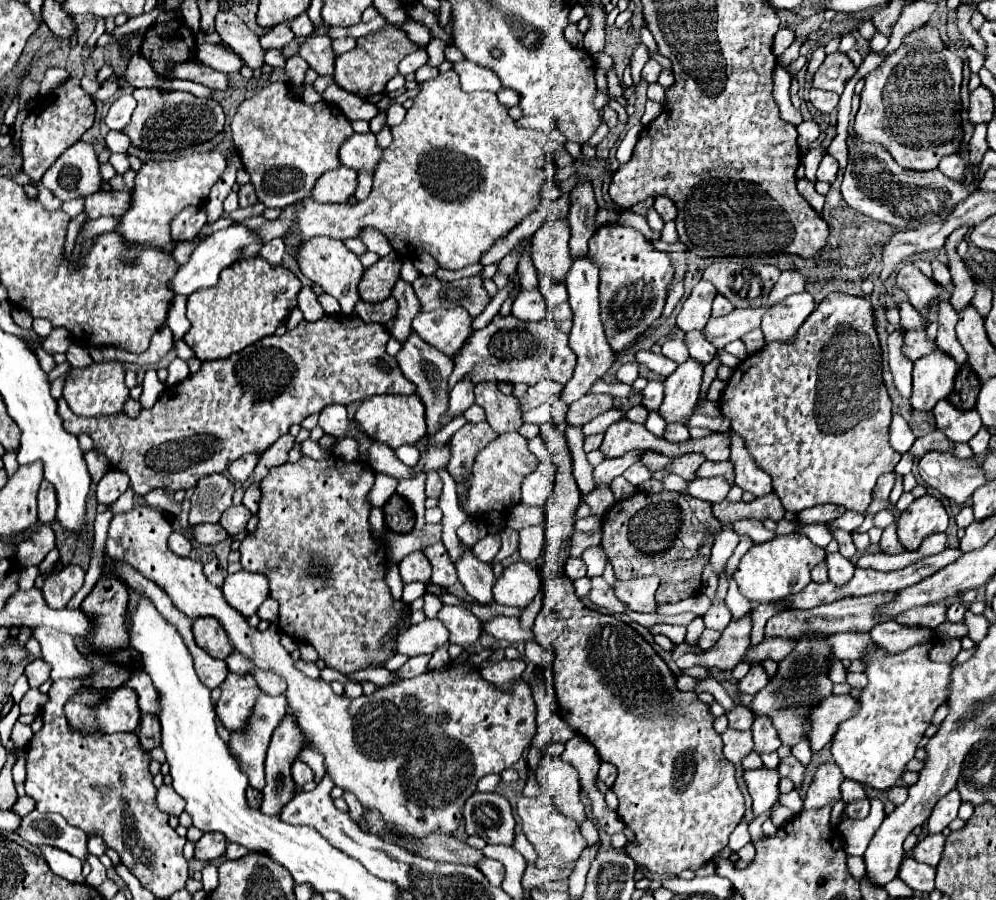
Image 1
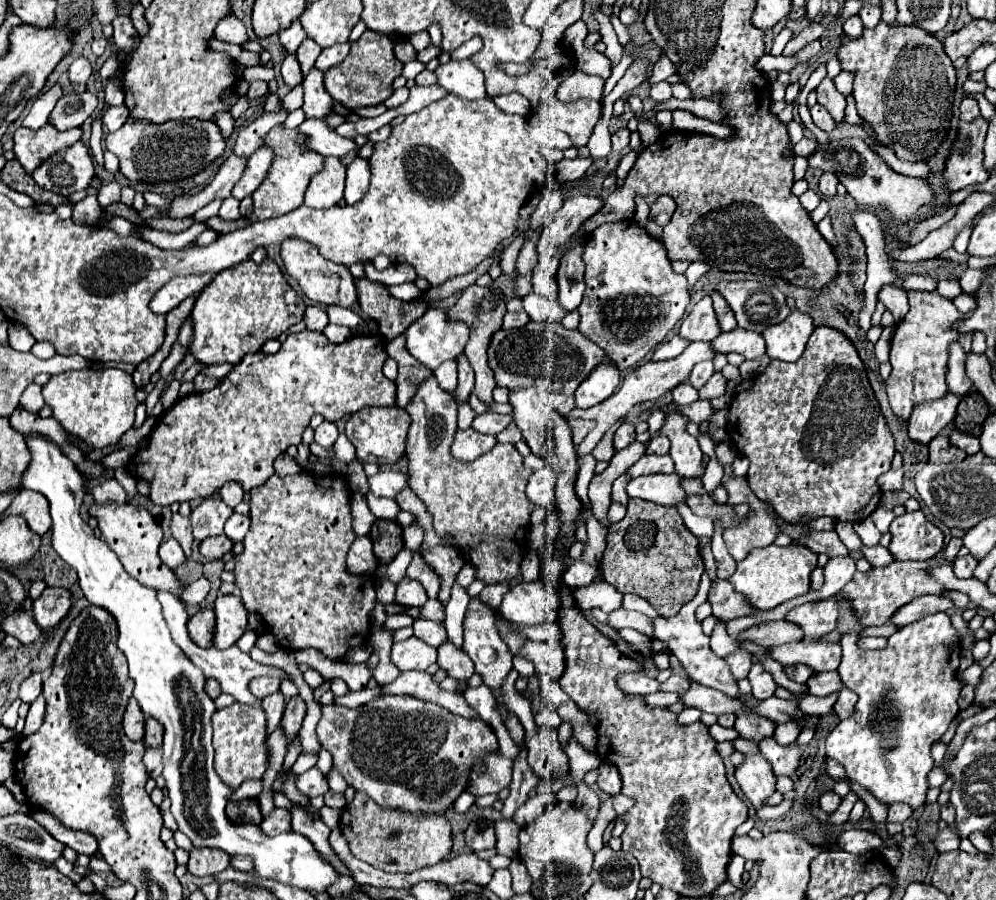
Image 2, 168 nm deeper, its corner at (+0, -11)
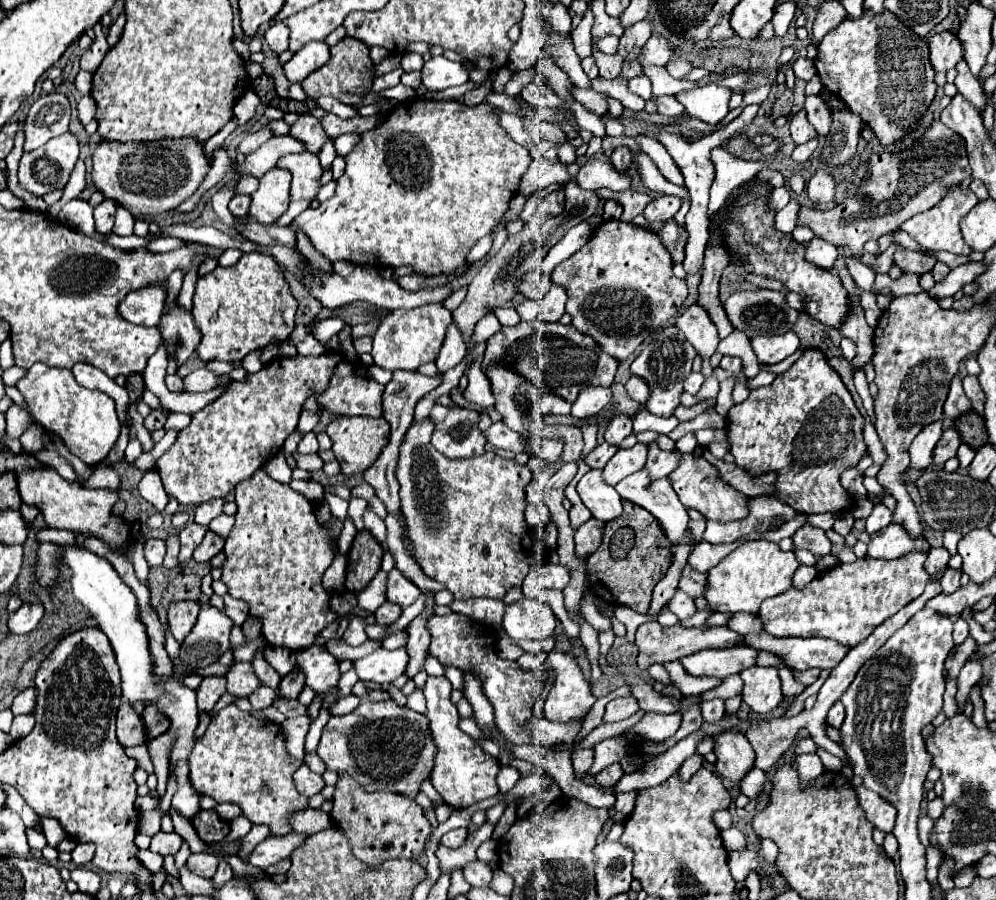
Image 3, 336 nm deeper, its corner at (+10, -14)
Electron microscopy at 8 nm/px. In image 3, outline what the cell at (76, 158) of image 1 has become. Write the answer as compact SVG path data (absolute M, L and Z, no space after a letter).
M65 132L63 136L57 136L53 140L49 140L47 144L43 144L41 148L37 150L31 150L31 152L25 152L21 156L21 162L19 162L19 184L29 190L31 194L35 196L45 196L47 192L53 192L53 190L63 190L65 184L69 182L69 176L75 168L75 162L79 158L79 142L73 134Z

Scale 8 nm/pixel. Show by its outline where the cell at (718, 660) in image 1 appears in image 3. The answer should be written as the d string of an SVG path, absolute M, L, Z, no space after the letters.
M739 674L735 676L729 676L729 678L723 678L721 686L715 687L713 690L709 690L700 694L701 700L711 700L714 698L733 698L737 694L741 694L741 686L743 686L743 680Z

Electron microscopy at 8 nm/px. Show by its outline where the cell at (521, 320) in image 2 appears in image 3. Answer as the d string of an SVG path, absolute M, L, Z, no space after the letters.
M487 314L485 318L481 318L481 322L477 322L475 326L475 332L473 332L473 342L485 342L489 340L493 334L497 334L501 330L501 322L497 320L495 314Z

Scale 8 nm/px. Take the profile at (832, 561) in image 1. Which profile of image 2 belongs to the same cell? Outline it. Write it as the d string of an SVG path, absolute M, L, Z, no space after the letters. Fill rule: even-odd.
M841 609L839 629L845 635L841 639L843 661L837 671L843 685L855 691L859 701L855 713L827 735L827 755L839 761L847 777L867 787L879 801L889 799L883 801L889 805L895 799L903 799L911 809L917 809L925 805L929 789L927 773L935 767L931 745L959 713L957 699L961 683L957 681L957 669L961 643L957 631L947 613L935 613L901 627L887 639L885 649L863 651L857 647L863 627L853 609ZM891 707L899 719L891 719Z

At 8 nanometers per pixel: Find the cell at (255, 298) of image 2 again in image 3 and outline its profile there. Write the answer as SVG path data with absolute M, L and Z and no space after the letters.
M261 252L243 254L235 266L217 266L197 280L191 314L201 332L201 342L195 352L205 362L239 362L251 350L287 340L295 326L295 310L297 302L277 262Z

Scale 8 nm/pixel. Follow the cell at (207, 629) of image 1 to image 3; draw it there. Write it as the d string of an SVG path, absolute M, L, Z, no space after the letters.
M173 602L169 606L169 630L177 642L183 642L193 630L201 606L197 602Z

